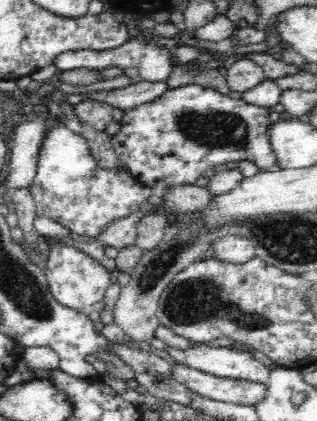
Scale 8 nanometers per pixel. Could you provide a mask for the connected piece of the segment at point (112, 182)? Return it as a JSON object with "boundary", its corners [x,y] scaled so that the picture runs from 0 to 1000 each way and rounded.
{"boundary":[[[186,285],[183,292],[174,292],[155,311],[151,325],[132,340],[117,413],[91,442],[101,468],[107,468],[117,513],[145,513],[227,553],[306,563],[350,530],[423,508],[492,456],[483,444],[442,437],[397,404],[372,406],[369,397],[334,404],[328,397],[315,397],[309,385],[290,373],[290,361],[271,333],[259,323],[221,311],[202,297],[202,287]]]}

